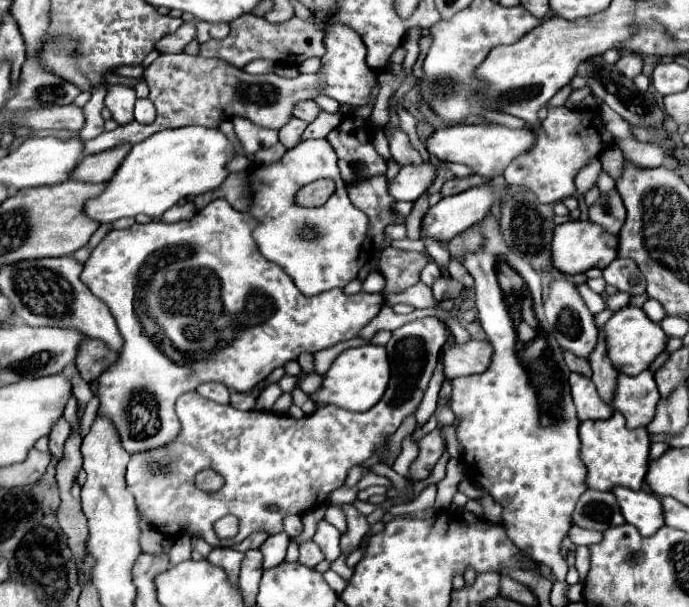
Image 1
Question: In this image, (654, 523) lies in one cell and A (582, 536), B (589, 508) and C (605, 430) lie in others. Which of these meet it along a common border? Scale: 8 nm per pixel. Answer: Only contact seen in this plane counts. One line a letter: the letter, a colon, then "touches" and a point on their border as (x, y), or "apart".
A: apart
B: touches (619, 506)
C: touches (626, 488)

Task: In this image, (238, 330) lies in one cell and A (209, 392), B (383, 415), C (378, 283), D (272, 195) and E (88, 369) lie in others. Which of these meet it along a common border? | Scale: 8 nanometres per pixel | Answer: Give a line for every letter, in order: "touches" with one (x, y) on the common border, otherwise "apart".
A: touches (214, 381)
B: touches (179, 423)
C: touches (371, 293)
D: touches (281, 266)
E: touches (109, 366)

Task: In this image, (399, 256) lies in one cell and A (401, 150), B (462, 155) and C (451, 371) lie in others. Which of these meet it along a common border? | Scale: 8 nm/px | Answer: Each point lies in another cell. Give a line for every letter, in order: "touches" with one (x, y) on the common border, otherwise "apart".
A: apart
B: apart
C: apart

